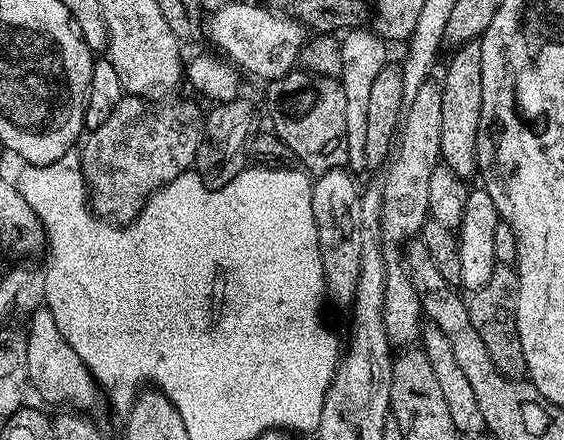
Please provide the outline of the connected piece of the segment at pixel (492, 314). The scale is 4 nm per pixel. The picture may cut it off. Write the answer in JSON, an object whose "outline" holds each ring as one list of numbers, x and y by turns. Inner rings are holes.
{"outline":[[496,263,493,278,481,286,481,290,470,293,467,300,469,318,473,318,473,327,481,334,481,342,485,342,485,350,489,350,489,358,493,358,493,366,503,376,511,380,522,380,527,375,525,366,525,350,521,350,521,338,517,334,517,290,519,274,512,265]]}

